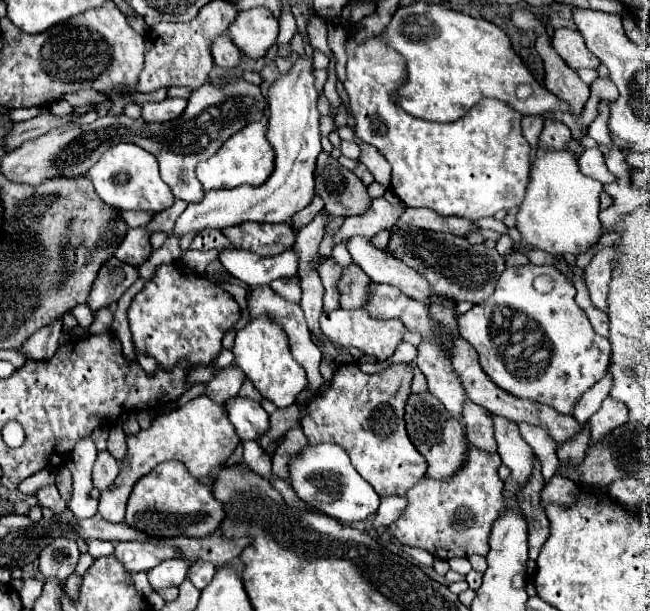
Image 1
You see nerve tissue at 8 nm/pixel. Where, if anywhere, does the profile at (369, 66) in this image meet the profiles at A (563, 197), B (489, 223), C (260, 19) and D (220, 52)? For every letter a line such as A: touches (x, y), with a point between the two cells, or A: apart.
A: touches (526, 185)
B: touches (483, 217)
C: apart
D: apart

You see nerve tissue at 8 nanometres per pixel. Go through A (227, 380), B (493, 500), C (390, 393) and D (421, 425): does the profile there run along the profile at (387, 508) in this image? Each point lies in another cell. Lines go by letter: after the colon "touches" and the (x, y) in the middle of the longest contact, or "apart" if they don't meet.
A: apart
B: touches (401, 512)
C: touches (392, 494)
D: apart

